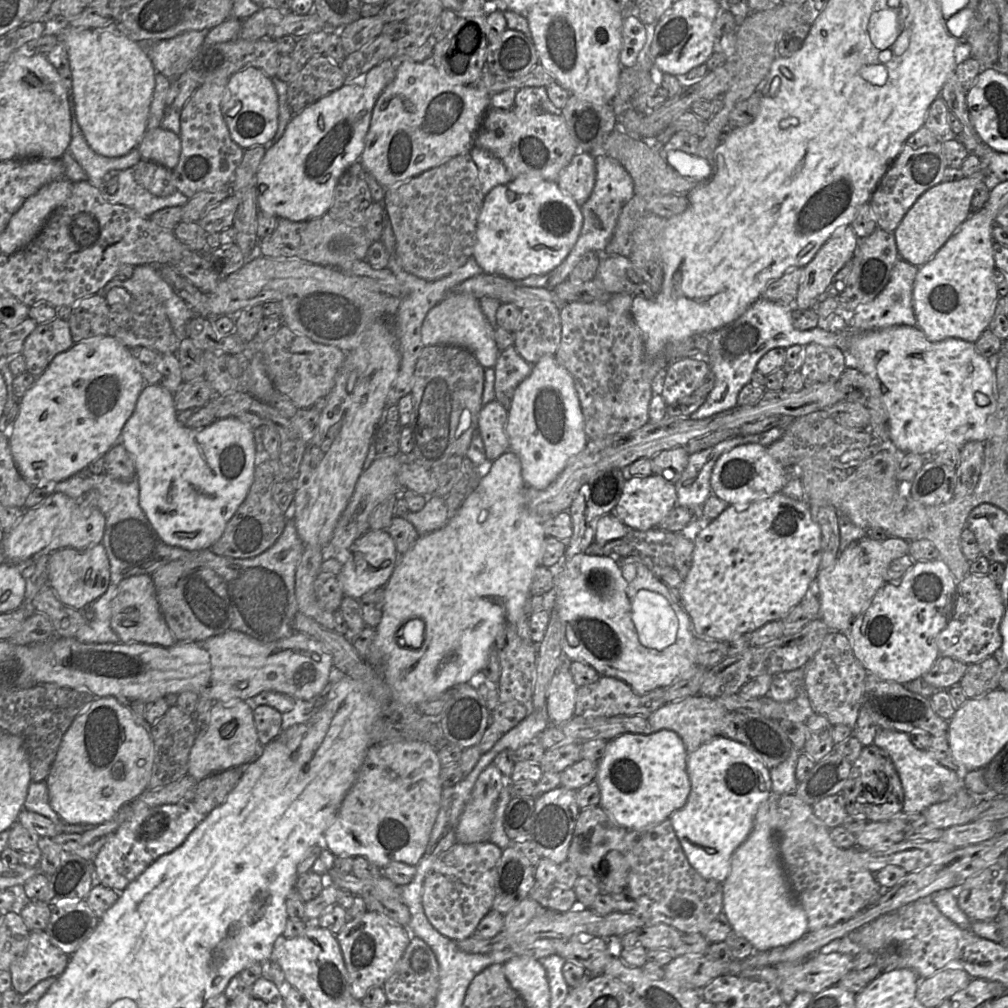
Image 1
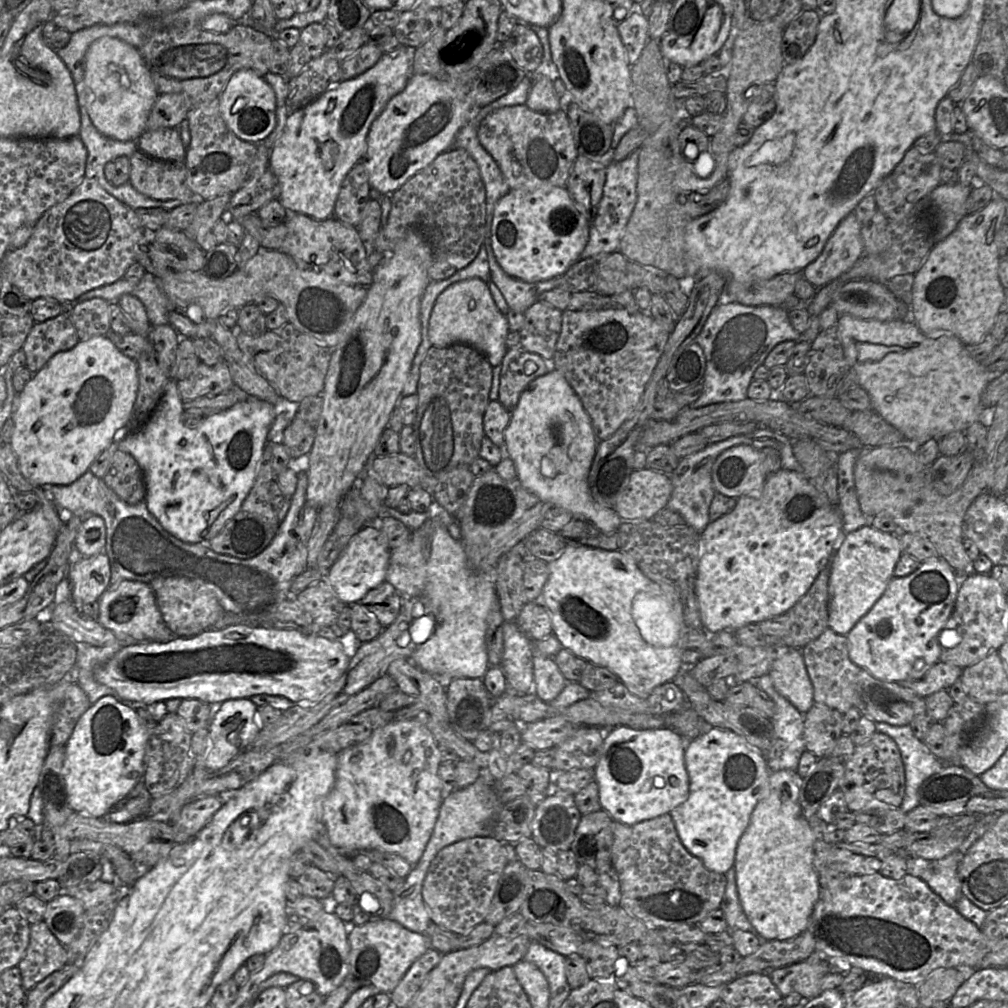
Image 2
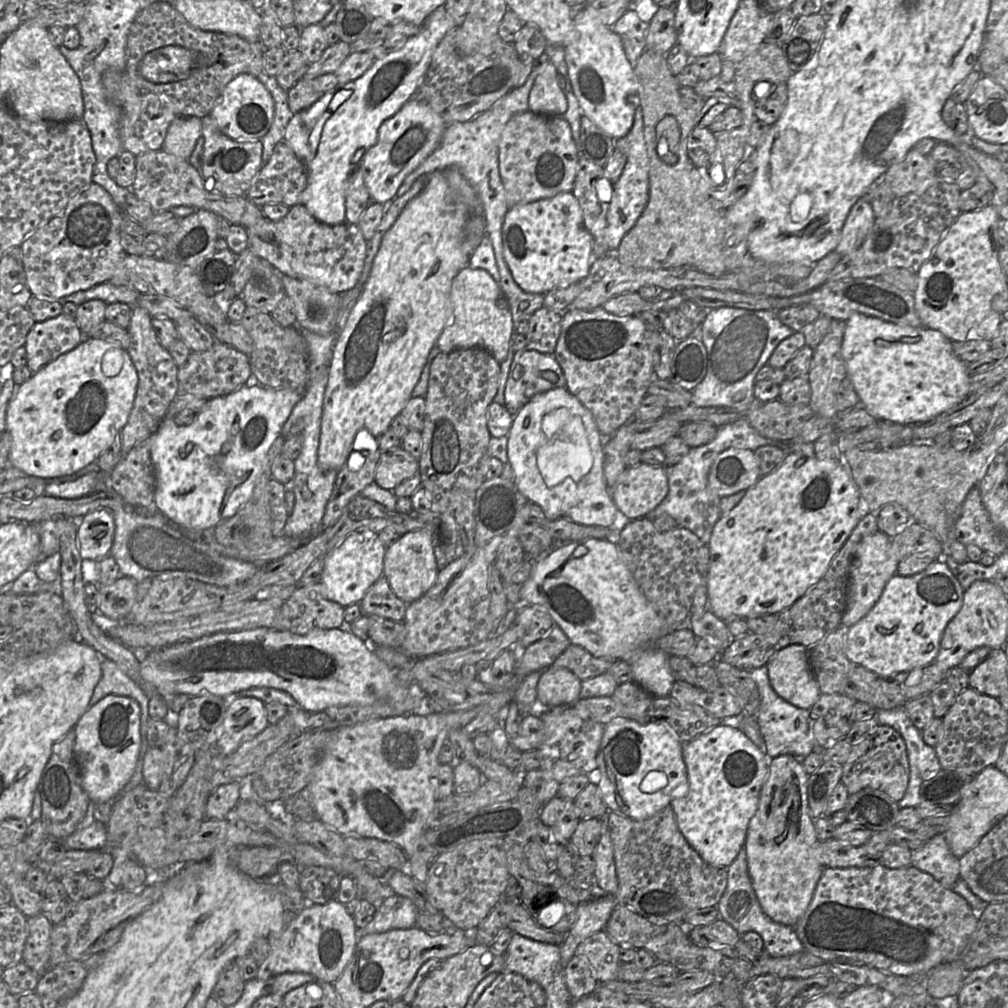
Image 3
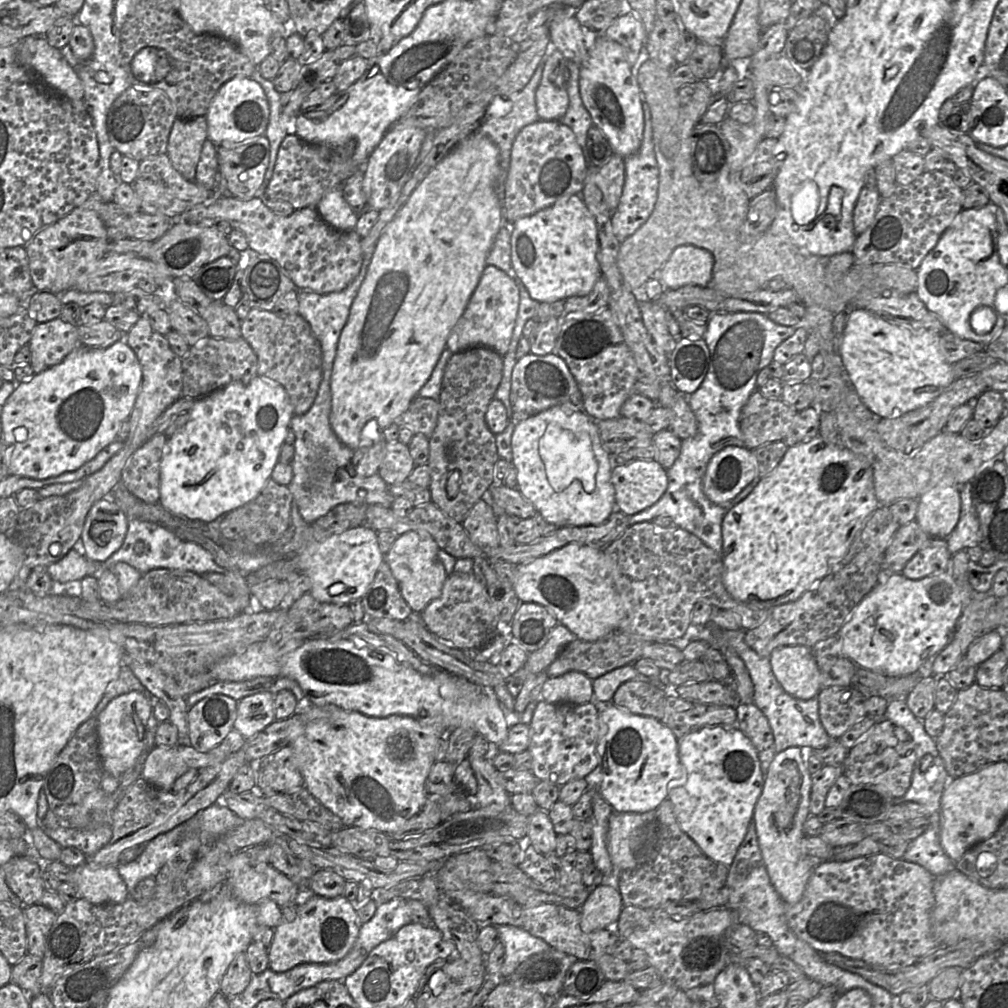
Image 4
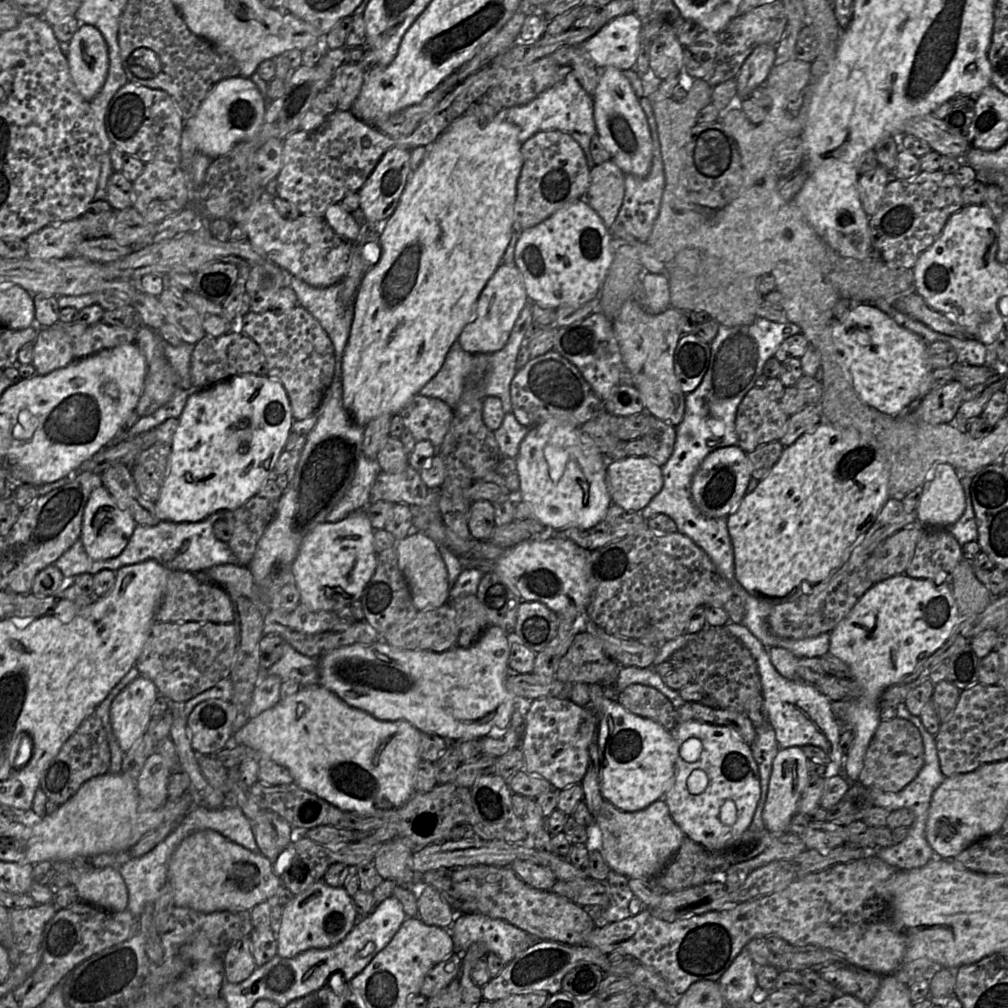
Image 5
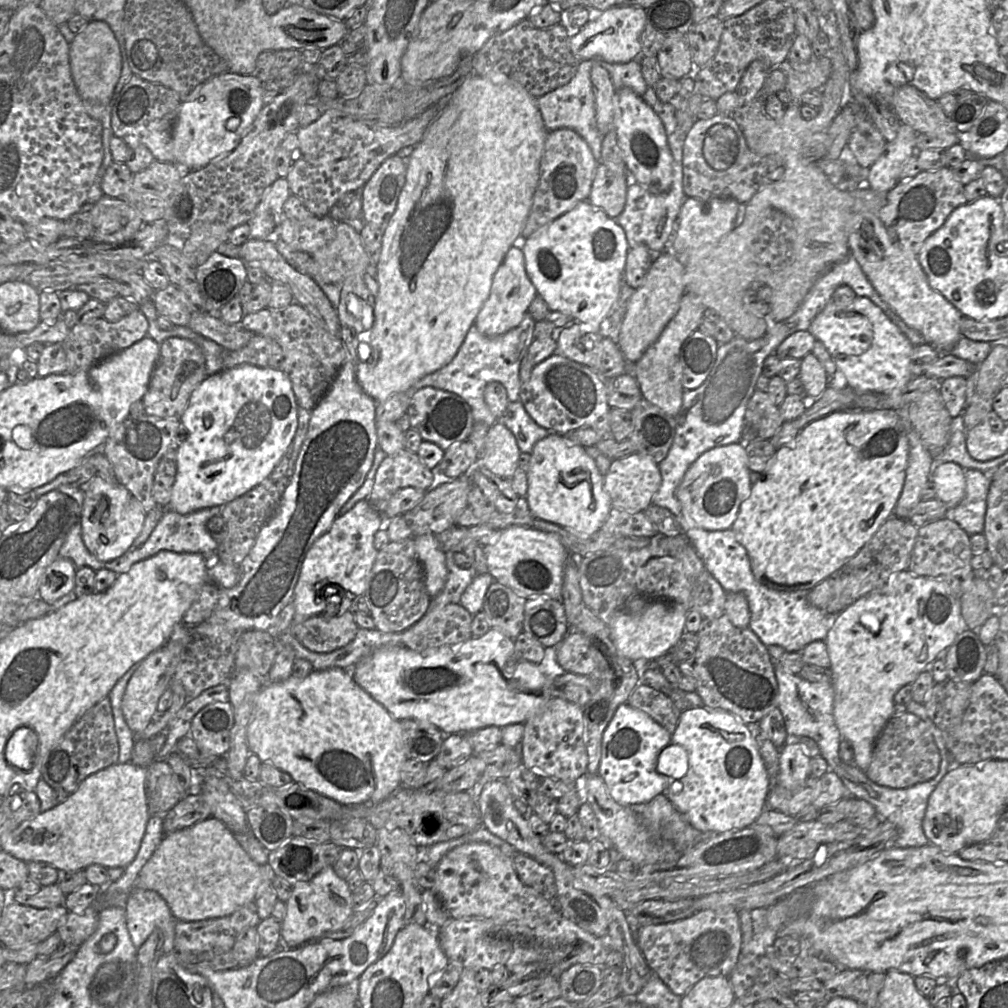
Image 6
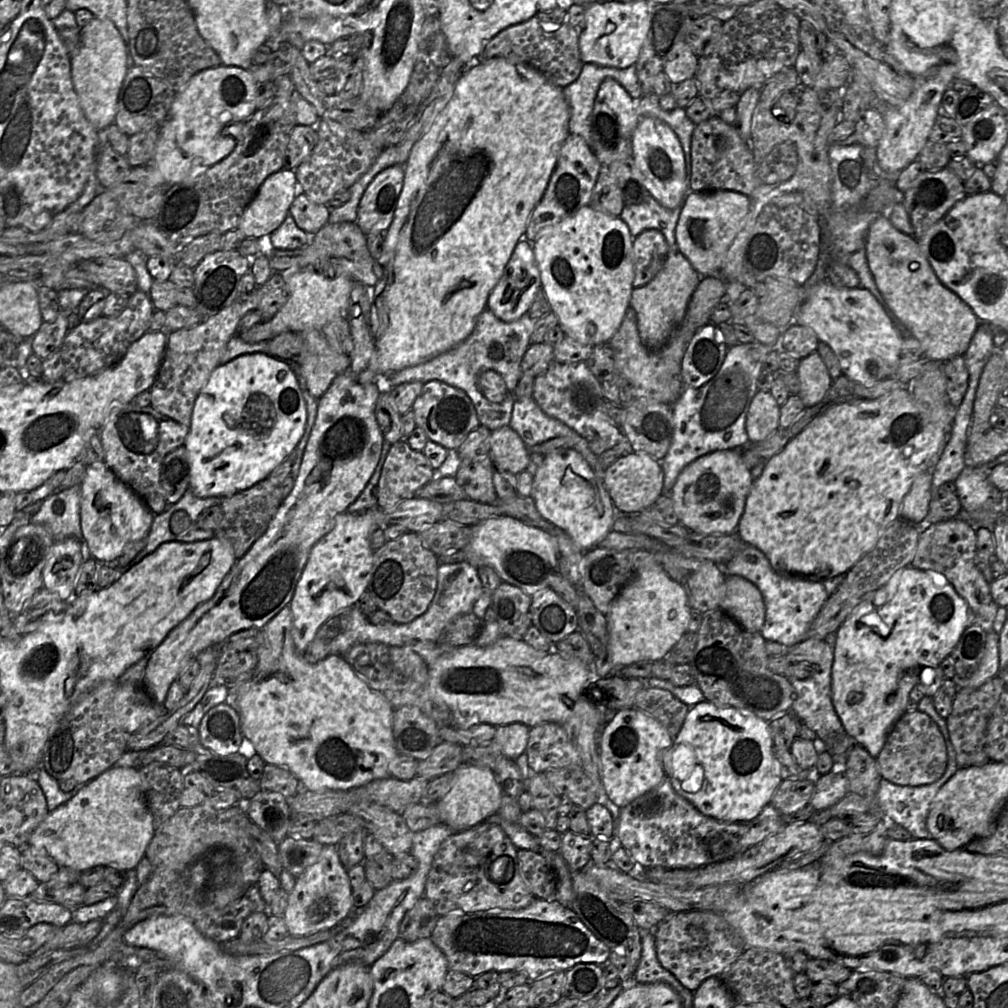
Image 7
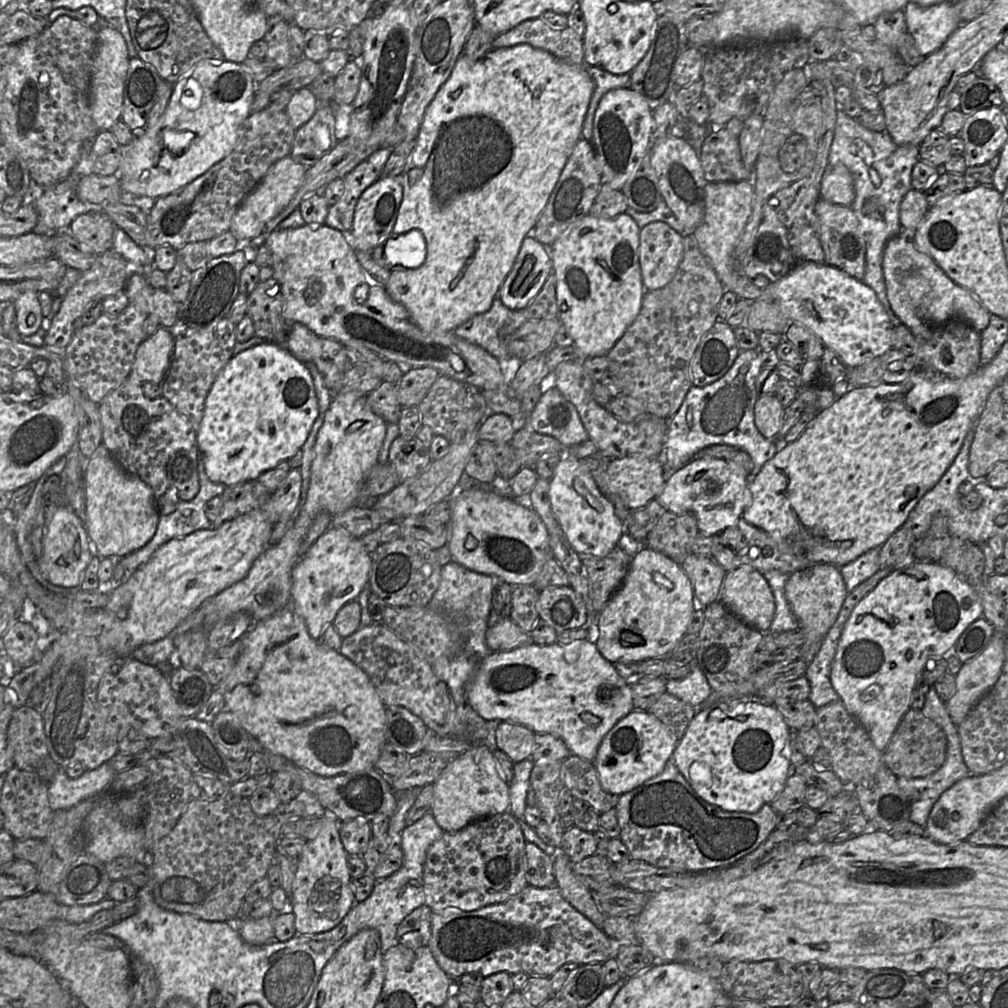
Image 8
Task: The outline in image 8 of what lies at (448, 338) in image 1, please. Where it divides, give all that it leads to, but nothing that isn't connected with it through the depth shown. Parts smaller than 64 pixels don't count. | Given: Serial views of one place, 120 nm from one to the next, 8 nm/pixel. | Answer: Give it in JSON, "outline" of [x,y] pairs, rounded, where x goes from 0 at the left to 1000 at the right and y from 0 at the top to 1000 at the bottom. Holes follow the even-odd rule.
{"outline":[[[522,234],[510,263],[494,289],[494,295],[508,308],[519,308],[538,287],[548,271],[545,246],[530,234]]]}

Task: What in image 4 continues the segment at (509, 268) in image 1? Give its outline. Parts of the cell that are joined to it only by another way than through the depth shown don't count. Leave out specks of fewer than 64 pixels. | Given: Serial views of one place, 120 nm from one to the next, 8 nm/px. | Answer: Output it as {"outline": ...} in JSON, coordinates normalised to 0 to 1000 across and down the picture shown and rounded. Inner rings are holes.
{"outline":[[[575,193],[560,195],[543,206],[514,217],[506,226],[507,263],[528,297],[535,301],[550,300],[586,290],[597,271],[591,254],[593,229]]]}

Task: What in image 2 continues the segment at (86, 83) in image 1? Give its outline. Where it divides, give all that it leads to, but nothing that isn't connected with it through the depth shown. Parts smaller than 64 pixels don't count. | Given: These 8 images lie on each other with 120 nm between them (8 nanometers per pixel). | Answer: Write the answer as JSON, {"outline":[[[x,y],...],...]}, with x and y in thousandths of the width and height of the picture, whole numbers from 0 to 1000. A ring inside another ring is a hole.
{"outline":[[[100,37],[86,49],[83,70],[85,107],[94,127],[113,139],[136,140],[145,130],[147,115],[158,95],[137,49],[116,38]]]}

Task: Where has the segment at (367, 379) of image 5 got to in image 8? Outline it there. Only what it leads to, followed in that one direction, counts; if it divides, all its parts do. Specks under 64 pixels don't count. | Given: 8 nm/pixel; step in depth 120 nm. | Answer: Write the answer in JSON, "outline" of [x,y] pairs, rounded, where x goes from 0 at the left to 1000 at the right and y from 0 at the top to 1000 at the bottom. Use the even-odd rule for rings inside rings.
{"outline":[[[516,44],[508,47],[502,47],[502,48],[494,48],[494,49],[488,49],[486,52],[482,53],[478,58],[474,60],[466,60],[463,57],[457,55],[454,60],[451,63],[451,65],[447,71],[446,76],[443,78],[443,80],[438,84],[437,89],[434,91],[433,95],[429,99],[429,101],[426,103],[422,113],[421,117],[413,138],[413,144],[412,147],[410,148],[407,157],[404,161],[404,164],[397,176],[391,176],[391,177],[397,177],[397,181],[400,186],[400,196],[398,199],[394,219],[391,223],[389,232],[392,234],[396,234],[398,232],[402,232],[408,228],[416,228],[422,237],[423,241],[423,255],[420,260],[420,262],[412,267],[405,267],[405,266],[399,266],[396,264],[392,264],[389,269],[387,276],[384,280],[384,282],[381,284],[384,292],[387,294],[387,296],[397,302],[399,302],[403,308],[405,309],[408,316],[410,319],[421,329],[426,329],[426,330],[441,330],[441,329],[446,329],[449,328],[451,325],[468,315],[469,313],[473,312],[477,312],[480,310],[483,310],[487,304],[488,301],[491,297],[491,295],[494,295],[494,289],[499,282],[500,278],[502,277],[503,273],[507,269],[510,260],[512,258],[512,255],[515,251],[517,241],[519,237],[524,234],[530,234],[530,224],[531,221],[536,214],[537,210],[541,206],[543,199],[545,197],[545,194],[547,190],[549,189],[556,173],[559,169],[559,166],[561,162],[563,161],[563,158],[572,142],[572,140],[577,137],[576,136],[576,130],[577,130],[577,125],[578,125],[578,120],[580,118],[580,114],[582,112],[582,108],[588,93],[590,87],[590,83],[586,75],[581,69],[580,64],[570,64],[570,63],[563,63],[561,63],[552,57],[550,57],[548,54],[546,54],[543,51],[533,49],[528,47],[525,44]]]}

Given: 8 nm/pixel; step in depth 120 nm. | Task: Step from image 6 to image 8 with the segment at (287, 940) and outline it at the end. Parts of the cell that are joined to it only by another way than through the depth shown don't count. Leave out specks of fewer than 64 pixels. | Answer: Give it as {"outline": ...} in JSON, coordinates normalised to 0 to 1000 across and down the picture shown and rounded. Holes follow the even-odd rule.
{"outline":[[[323,806],[316,827],[304,835],[293,863],[286,901],[293,908],[296,927],[314,927],[330,922],[353,896],[345,849],[337,832],[337,815]]]}

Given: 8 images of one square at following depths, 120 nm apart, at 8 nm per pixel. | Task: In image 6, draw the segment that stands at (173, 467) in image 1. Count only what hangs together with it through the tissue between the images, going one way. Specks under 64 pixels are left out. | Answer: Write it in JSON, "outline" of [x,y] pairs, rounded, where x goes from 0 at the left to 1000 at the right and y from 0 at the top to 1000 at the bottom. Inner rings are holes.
{"outline":[[[239,361],[205,372],[190,389],[180,421],[184,434],[175,446],[176,467],[168,501],[145,509],[142,524],[129,545],[146,537],[165,505],[184,511],[222,502],[266,474],[291,438],[296,402],[282,369]]]}

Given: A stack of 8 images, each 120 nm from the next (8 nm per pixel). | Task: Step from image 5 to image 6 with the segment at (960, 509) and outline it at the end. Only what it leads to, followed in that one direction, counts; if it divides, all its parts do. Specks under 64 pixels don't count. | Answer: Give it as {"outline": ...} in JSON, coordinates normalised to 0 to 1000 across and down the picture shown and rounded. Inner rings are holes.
{"outline":[[[935,458],[926,467],[924,479],[927,482],[929,493],[940,504],[947,503],[957,492],[956,466],[947,458]]]}

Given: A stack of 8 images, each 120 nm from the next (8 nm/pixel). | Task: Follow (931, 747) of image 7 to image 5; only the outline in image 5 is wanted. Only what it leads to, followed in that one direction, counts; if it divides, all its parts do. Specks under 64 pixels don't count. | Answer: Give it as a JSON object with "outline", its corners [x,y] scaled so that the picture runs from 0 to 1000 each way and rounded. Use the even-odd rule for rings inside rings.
{"outline":[[[888,711],[874,715],[858,748],[850,776],[861,783],[892,786],[901,779],[917,759],[917,739],[911,722],[902,714]]]}

